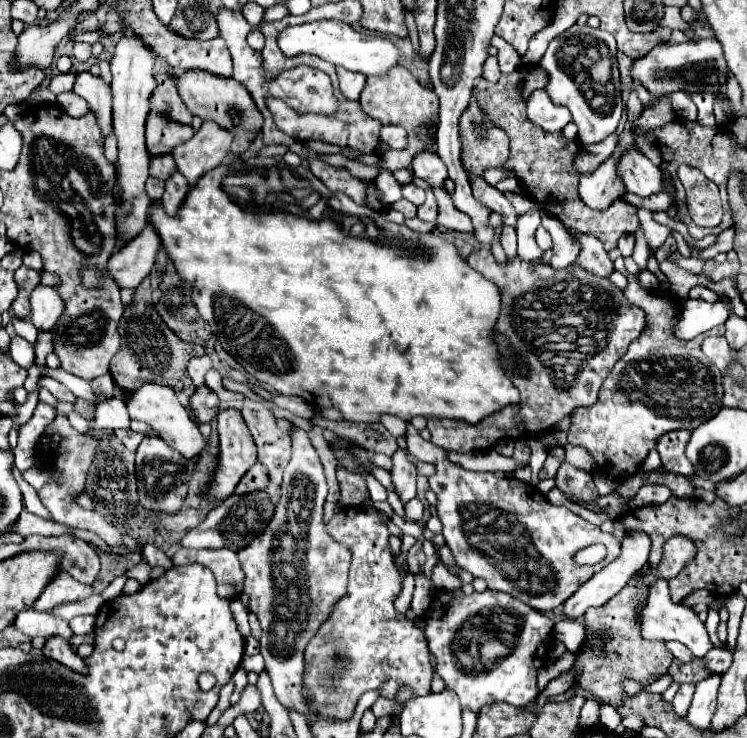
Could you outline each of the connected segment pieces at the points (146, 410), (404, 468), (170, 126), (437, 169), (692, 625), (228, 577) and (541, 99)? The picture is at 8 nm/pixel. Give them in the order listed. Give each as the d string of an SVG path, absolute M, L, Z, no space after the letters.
M146 383L140 389L136 389L126 403L128 403L130 419L138 419L138 421L148 423L152 433L156 437L160 437L162 441L166 441L168 445L172 445L172 449L176 449L184 459L190 461L190 459L202 457L206 453L208 439L200 433L198 425L190 419L190 413L186 411L186 407L180 405L180 401L176 399L176 393L170 387Z
M398 449L394 453L390 475L392 475L392 485L396 495L400 497L402 505L406 505L416 495L416 475L418 475L416 467L408 459L408 451Z
M150 113L146 121L146 145L150 157L156 153L170 153L176 145L188 141L194 135L192 127L168 121L164 115Z
M430 151L416 153L416 157L412 159L412 171L416 177L420 177L422 181L438 189L444 189L444 181L448 179L444 161L436 153L430 153Z
M662 579L656 581L654 587L650 587L646 605L638 607L636 613L638 613L638 617L640 617L640 619L638 619L638 625L640 625L640 629L642 629L642 637L644 637L644 639L680 641L680 643L684 643L696 657L704 657L704 655L714 647L712 641L710 641L710 637L708 637L708 633L706 633L706 627L704 627L704 623L698 619L698 615L696 615L692 609L688 609L688 607L684 607L684 605L680 605L680 603L672 603L672 601L670 601L668 583L662 581Z
M180 547L172 557L174 565L198 563L208 567L218 583L218 595L224 599L236 599L242 595L244 571L240 569L236 551L232 549L184 549Z
M544 89L534 91L526 101L526 107L528 119L546 131L562 131L572 121L568 109L564 109L562 105L554 105Z

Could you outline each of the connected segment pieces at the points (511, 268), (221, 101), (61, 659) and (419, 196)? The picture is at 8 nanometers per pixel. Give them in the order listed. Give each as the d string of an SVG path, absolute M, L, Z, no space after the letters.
M490 249L474 251L466 263L494 281L502 293L502 313L494 339L504 373L520 391L520 403L504 407L478 425L428 419L430 441L458 453L482 451L498 439L520 439L530 433L540 437L576 407L594 405L606 375L642 333L646 313L632 305L622 289L588 273L578 263L558 273L546 261L524 261L516 255L500 265Z
M188 71L176 79L176 85L178 85L182 101L186 103L188 111L192 115L200 117L202 121L214 121L234 135L234 141L232 141L232 153L234 155L242 155L244 149L260 133L262 123L264 123L262 115L256 109L254 101L248 97L248 91L244 89L244 85L240 85L238 81L220 79L220 77L206 73L206 71Z
M50 637L50 639L46 641L42 653L44 653L48 659L54 659L54 661L58 661L60 665L64 665L64 667L68 667L68 669L72 669L72 671L76 671L76 673L86 673L86 663L84 663L84 659L80 659L80 657L72 651L72 647L70 647L64 639L60 639L60 637Z
M416 183L402 185L402 195L404 195L408 201L412 201L416 207L420 207L420 205L424 203L424 197L426 197L424 189L420 189Z

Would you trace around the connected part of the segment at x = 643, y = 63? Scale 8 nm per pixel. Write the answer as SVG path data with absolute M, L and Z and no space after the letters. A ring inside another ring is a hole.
M704 39L696 43L678 43L678 45L658 45L646 57L632 63L630 75L638 79L654 97L670 95L674 91L690 89L692 93L712 93L718 95L728 81L728 67L722 55L722 47L716 39ZM720 77L720 91L718 91Z

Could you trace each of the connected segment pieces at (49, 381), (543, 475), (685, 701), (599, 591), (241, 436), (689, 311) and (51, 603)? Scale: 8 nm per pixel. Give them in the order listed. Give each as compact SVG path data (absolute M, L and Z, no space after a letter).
M42 377L42 379L40 379L40 385L46 387L58 401L70 401L70 403L76 401L76 397L72 395L72 391L68 391L62 383L58 383L58 381L52 379L52 377Z
M550 453L542 471L540 471L540 479L554 479L556 473L558 473L558 467L560 467L560 461Z
M682 684L672 700L672 708L677 716L686 717L688 709L690 707L693 694L695 691L695 685Z
M626 531L626 537L622 539L622 553L606 567L602 567L598 573L594 573L568 601L564 601L564 613L570 619L578 619L586 613L590 607L600 607L606 601L610 601L616 593L622 591L622 587L632 579L634 573L638 573L644 563L648 563L648 553L650 553L650 539L642 531Z
M228 407L228 409L222 409L218 413L218 433L220 433L220 465L218 465L216 477L214 477L212 485L210 485L208 499L212 499L212 501L220 501L220 499L230 497L234 493L240 477L244 477L246 469L256 463L256 445L252 441L250 429L246 427L240 409Z
M718 295L716 303L706 303L702 299L686 299L680 307L680 319L672 327L672 333L680 341L692 341L696 335L722 325L728 315L730 307L724 295Z
M60 571L52 583L44 589L40 599L36 601L34 609L36 611L52 611L54 607L62 603L72 603L72 601L82 601L84 597L92 595L92 587L78 583L74 577L70 577L66 571Z

